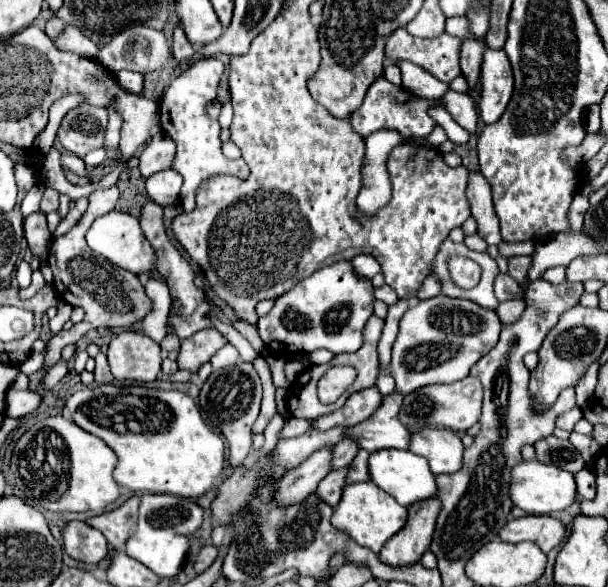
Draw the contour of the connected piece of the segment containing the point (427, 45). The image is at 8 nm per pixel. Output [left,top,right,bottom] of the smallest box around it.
[387,28,461,84]

